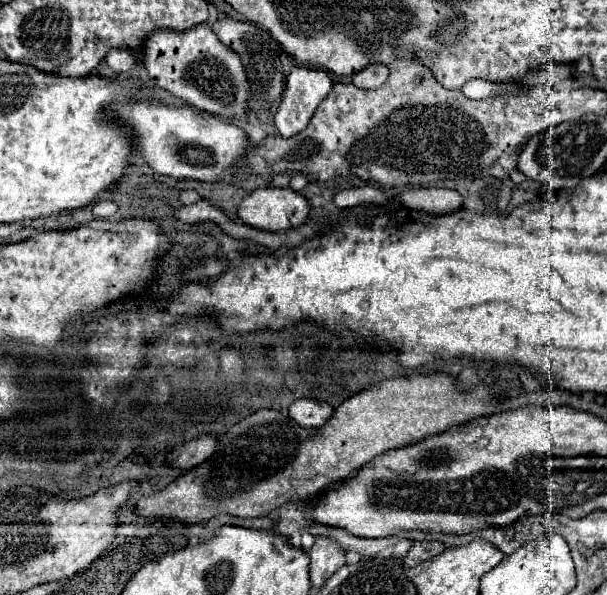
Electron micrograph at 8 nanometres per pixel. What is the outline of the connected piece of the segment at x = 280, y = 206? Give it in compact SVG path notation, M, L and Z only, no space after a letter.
M259 187L243 199L239 217L247 225L263 231L297 229L309 219L309 201L289 187Z

